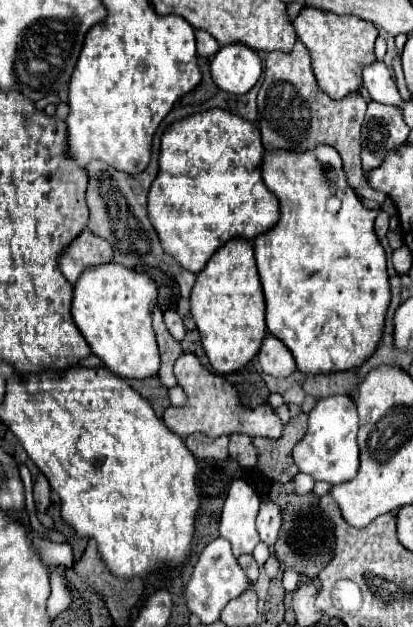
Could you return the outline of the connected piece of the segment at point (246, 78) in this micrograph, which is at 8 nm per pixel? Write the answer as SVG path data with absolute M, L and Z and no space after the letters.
M241 43L227 45L213 57L211 73L219 89L227 93L247 93L261 77L261 59Z

